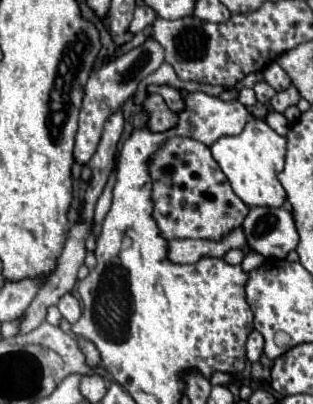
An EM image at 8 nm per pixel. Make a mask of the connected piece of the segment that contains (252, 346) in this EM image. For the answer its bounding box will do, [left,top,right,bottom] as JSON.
[246,330,264,362]

